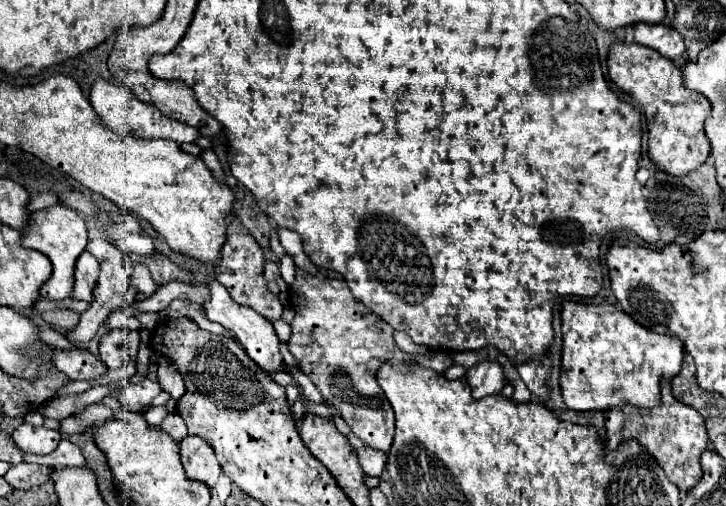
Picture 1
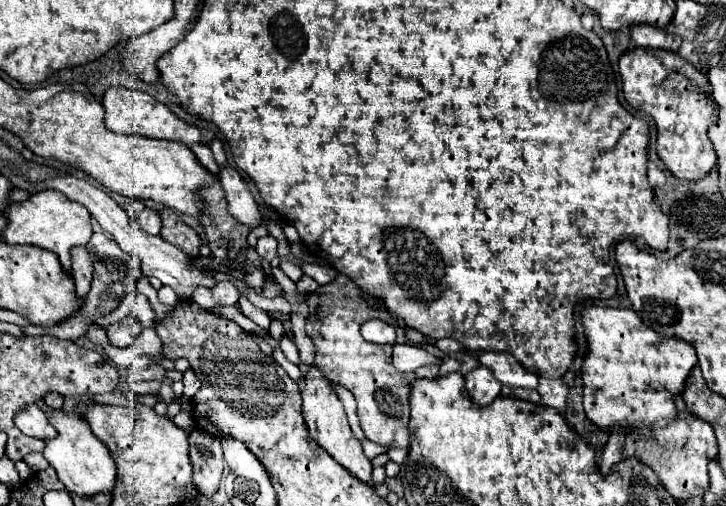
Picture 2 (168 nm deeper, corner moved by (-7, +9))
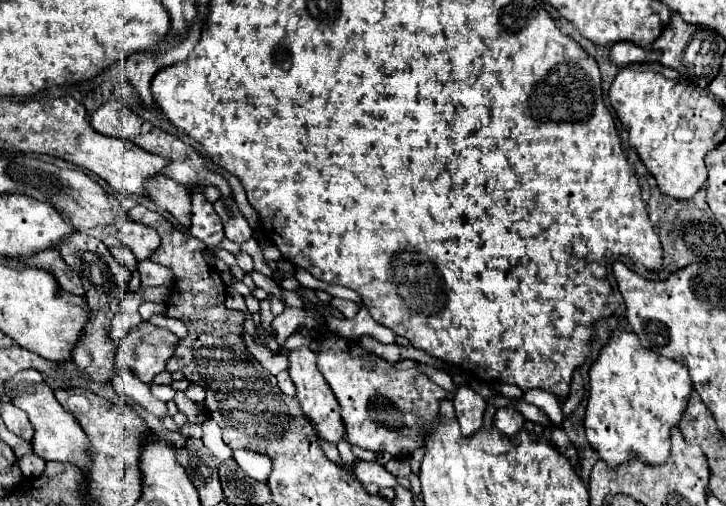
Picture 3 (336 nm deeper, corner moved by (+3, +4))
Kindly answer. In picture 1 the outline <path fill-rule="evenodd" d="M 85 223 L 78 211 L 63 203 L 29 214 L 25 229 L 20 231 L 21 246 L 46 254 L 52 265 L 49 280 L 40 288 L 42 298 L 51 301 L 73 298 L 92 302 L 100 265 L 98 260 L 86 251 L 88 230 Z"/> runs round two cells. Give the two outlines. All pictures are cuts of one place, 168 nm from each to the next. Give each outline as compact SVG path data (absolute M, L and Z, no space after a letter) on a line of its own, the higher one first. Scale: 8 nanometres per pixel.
M63 203L29 214L25 229L20 231L21 246L37 250L40 254L46 254L52 265L52 273L49 280L40 288L40 296L42 298L51 301L71 298L74 288L75 263L79 259L80 254L86 251L88 243L88 230L85 223L78 211L65 206Z
M87 251L81 253L75 263L74 288L71 293L71 298L92 302L99 271L100 265L98 260Z

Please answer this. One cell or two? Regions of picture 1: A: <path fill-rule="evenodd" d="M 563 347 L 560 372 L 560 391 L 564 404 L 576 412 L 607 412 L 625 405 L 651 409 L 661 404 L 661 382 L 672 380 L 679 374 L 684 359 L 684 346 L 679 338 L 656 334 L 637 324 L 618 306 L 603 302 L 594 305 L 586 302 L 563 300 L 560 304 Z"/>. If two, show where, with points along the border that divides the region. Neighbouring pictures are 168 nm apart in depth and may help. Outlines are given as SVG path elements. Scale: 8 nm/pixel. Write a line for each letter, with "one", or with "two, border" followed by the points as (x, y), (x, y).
A: one

